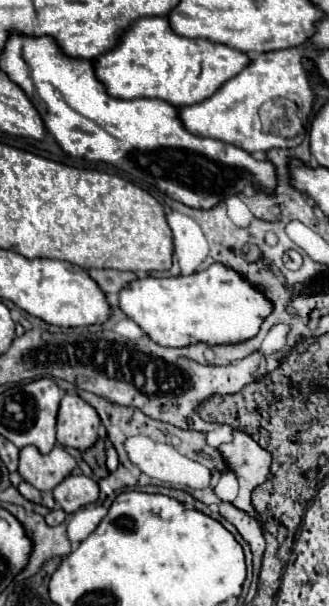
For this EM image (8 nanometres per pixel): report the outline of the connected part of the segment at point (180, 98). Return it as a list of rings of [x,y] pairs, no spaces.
[[[141,17],[121,35],[119,43],[93,61],[95,77],[111,97],[119,99],[163,99],[171,105],[193,105],[205,101],[235,73],[249,65],[243,51],[207,39],[187,39],[169,27],[165,17]]]

